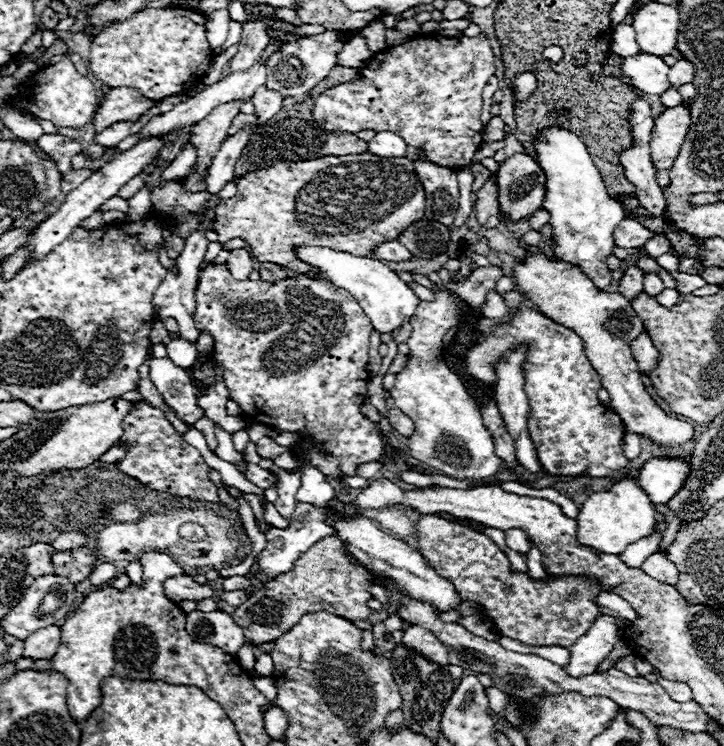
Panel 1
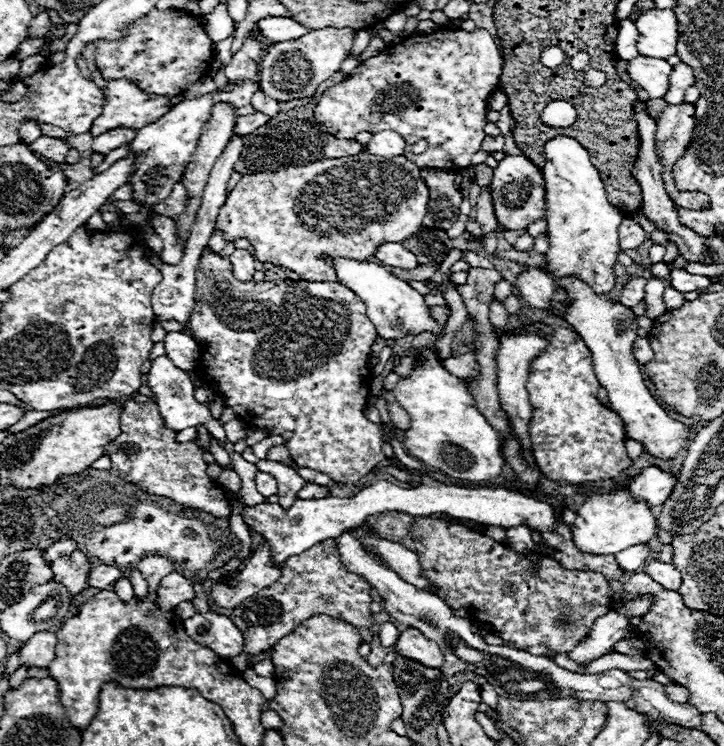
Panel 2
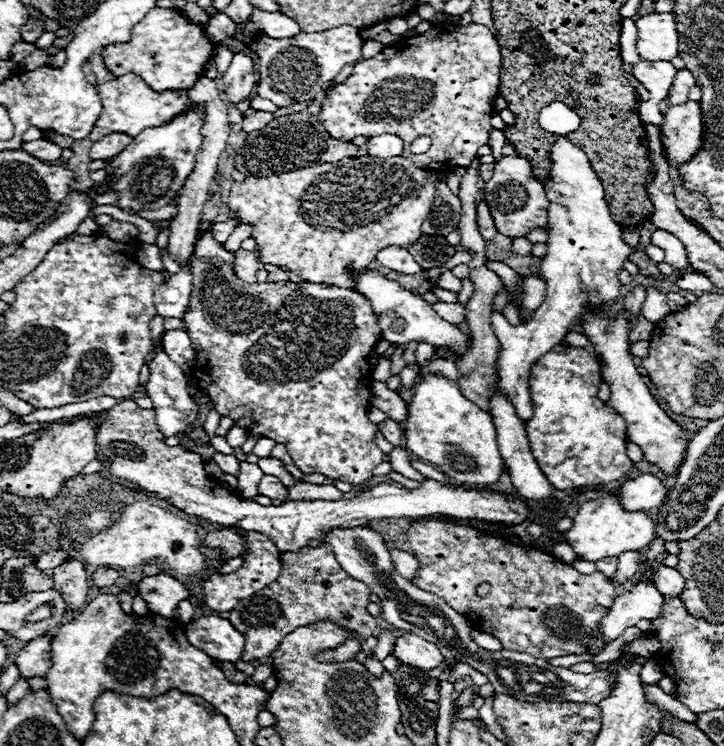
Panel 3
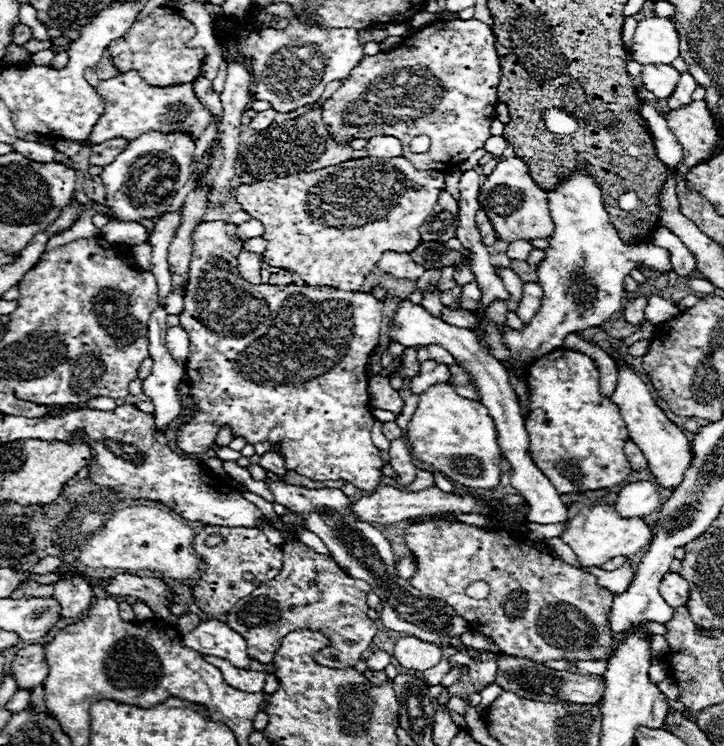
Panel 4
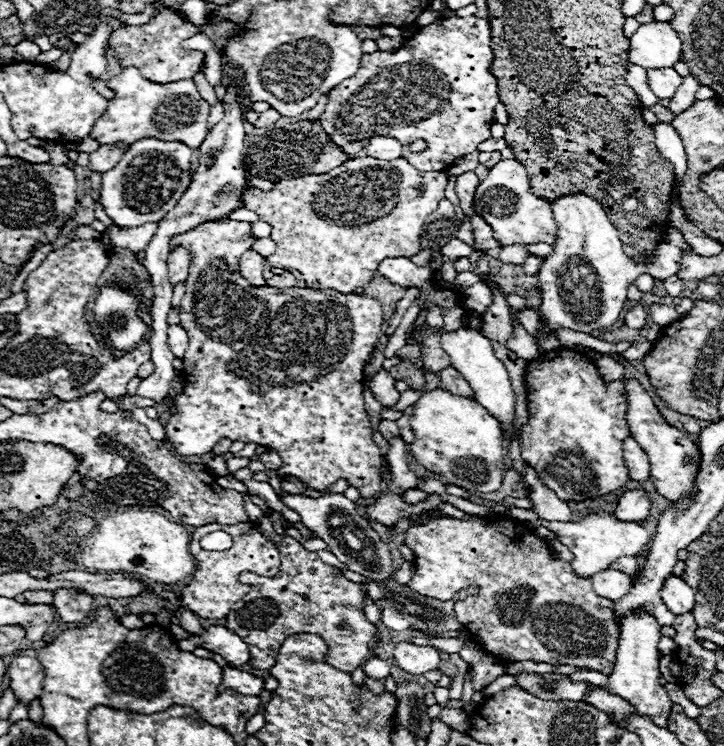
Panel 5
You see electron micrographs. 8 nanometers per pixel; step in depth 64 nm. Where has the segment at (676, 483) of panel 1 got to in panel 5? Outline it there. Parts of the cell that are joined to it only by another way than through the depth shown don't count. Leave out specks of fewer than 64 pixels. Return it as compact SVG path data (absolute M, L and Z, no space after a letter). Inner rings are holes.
M628 490L618 498L614 516L622 522L640 522L650 516L650 496L644 490Z

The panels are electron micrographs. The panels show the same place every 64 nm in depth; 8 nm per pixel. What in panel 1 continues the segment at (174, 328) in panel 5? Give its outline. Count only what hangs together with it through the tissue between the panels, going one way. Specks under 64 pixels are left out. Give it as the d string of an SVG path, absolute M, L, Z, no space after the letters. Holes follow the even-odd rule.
M180 336L172 338L168 344L166 344L166 350L168 350L168 358L172 358L172 362L176 362L176 366L188 370L196 364L198 360L198 352L196 352L196 346Z

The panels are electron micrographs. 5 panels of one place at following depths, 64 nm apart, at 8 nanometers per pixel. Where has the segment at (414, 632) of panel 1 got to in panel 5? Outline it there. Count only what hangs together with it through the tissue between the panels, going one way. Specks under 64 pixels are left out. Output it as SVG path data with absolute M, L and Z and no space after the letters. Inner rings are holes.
M400 642L394 648L394 660L408 674L422 676L422 674L438 668L440 652L432 646L414 646L408 642Z

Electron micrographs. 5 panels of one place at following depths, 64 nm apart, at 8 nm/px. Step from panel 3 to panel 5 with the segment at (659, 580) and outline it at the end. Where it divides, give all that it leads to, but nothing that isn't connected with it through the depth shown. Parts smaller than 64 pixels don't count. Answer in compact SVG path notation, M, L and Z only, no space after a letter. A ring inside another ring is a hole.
M670 576L668 580L664 580L660 596L664 600L664 606L674 614L692 614L696 600L694 600L694 590L680 580L678 576Z

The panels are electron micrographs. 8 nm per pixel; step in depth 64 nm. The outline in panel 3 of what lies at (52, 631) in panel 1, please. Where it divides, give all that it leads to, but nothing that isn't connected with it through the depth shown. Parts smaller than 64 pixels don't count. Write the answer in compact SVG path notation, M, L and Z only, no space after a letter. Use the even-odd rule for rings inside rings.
M40 636L34 638L32 642L28 642L16 656L14 664L20 670L20 676L24 680L30 680L34 676L46 676L48 668L50 668L50 638L48 636Z

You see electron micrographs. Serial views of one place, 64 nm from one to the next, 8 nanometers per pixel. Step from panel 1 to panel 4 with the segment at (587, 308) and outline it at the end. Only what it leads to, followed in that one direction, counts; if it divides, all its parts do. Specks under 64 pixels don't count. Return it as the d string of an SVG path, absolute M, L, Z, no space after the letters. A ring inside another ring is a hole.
M528 282L524 284L524 290L522 290L522 300L520 300L520 306L516 310L518 318L528 324L532 318L536 315L541 306L542 300L542 288L540 284L536 282ZM620 366L618 386L612 394L612 400L620 406L620 414L624 414L630 440L636 442L640 450L644 450L644 456L648 458L648 468L654 474L656 484L666 490L676 490L692 462L692 444L688 442L686 434L666 418L666 414L656 406L654 398L650 396L646 384L626 366Z

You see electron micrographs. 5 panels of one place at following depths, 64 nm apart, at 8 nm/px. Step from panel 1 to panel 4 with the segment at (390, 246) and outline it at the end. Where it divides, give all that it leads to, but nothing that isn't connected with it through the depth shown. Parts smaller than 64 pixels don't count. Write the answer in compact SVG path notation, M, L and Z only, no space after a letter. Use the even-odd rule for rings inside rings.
M392 252L380 258L378 268L394 278L404 278L404 280L418 280L426 272L426 268L416 264L410 258L410 254L392 254Z

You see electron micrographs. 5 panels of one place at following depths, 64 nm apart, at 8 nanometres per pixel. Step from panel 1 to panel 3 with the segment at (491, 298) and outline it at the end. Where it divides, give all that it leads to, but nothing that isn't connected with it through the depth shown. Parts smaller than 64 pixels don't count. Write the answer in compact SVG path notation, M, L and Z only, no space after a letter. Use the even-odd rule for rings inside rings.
M558 140L552 148L552 162L550 180L544 184L550 200L550 228L546 242L548 254L542 258L540 266L540 278L546 282L546 298L536 310L534 318L520 326L510 328L502 314L492 314L492 330L500 342L500 388L514 402L516 414L524 422L532 416L532 400L528 392L532 364L560 344L574 326L580 326L582 316L590 306L610 308L616 304L620 296L618 272L624 270L624 264L636 250L622 240L620 228L604 200L604 188L596 172L592 172L586 154L580 152L572 142Z

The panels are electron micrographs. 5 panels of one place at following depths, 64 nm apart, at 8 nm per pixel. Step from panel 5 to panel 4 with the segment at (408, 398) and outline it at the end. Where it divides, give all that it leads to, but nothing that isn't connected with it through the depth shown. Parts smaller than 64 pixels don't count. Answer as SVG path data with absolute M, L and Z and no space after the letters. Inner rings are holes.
M426 360L426 362L420 366L418 378L412 380L410 390L412 390L412 394L420 396L426 388L430 388L430 386L434 386L434 384L440 384L440 382L446 382L448 378L450 378L448 366L436 364L436 362L432 362L432 360Z

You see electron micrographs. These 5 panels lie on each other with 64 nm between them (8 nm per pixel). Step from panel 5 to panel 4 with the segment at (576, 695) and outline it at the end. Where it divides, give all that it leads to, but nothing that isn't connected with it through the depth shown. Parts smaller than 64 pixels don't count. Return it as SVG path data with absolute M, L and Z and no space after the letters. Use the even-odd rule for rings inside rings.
M504 654L498 656L498 678L496 682L504 686L504 690L516 690L524 694L524 698L536 698L544 702L574 702L574 704L596 704L598 698L604 694L604 680L602 676L580 676L570 672L560 672L552 668L544 668L544 664L526 660L526 658L508 658Z

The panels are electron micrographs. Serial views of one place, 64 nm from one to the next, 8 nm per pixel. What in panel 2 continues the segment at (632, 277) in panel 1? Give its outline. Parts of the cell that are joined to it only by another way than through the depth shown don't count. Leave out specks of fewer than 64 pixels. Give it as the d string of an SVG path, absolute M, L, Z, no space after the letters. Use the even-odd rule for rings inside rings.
M630 278L626 282L626 286L622 288L622 294L620 294L620 302L628 308L640 304L644 300L644 286L646 286L646 280L642 278Z

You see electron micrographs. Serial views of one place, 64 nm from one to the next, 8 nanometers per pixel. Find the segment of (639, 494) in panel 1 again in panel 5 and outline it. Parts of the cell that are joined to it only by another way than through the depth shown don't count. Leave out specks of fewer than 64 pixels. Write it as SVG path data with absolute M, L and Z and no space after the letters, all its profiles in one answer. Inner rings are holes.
M508 506L506 512L524 524L544 526L544 528L552 530L558 536L558 540L574 554L572 568L576 570L576 574L580 578L592 578L594 574L608 570L610 564L614 564L622 556L638 556L650 542L650 534L638 522L620 522L618 518L604 514L604 512L590 514L590 516L582 518L580 522L546 522L546 520L540 520L534 510L524 510L524 508L516 508L516 506Z

